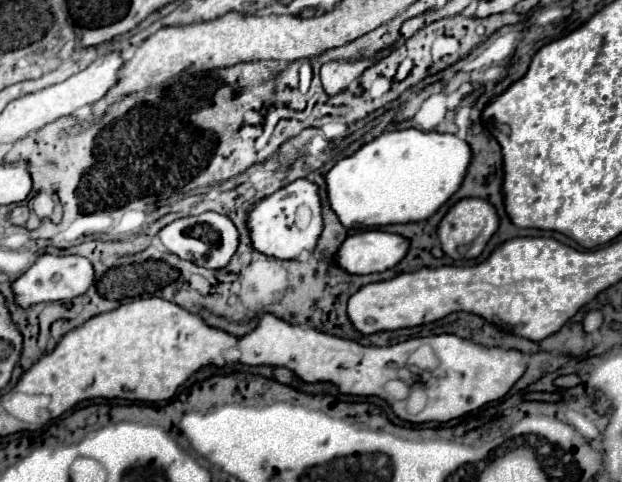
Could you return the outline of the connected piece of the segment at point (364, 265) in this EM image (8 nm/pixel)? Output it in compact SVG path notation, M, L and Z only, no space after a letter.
M366 230L348 236L336 250L332 264L348 274L372 274L396 266L406 252L406 238L382 230Z

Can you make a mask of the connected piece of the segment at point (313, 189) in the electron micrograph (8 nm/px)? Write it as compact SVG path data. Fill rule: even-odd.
M302 178L302 180L296 180L296 182L276 190L274 194L258 200L248 210L246 226L248 226L248 232L250 232L252 248L266 254L266 256L274 256L274 258L280 258L280 260L290 260L290 258L298 258L298 254L302 250L314 250L316 240L322 232L318 186L314 182L310 182L308 178ZM300 206L308 206L308 210L310 210L310 222L308 222L306 228L296 226L296 214L298 214Z

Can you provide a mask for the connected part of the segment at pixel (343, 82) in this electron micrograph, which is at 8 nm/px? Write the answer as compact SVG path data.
M330 60L322 64L320 78L326 94L338 94L346 90L356 78L362 74L362 62L350 62L350 60Z

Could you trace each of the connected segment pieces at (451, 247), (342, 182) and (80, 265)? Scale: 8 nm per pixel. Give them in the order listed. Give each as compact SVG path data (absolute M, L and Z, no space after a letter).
M462 198L440 220L436 234L444 254L448 254L454 260L470 260L480 256L480 252L484 250L486 242L496 232L496 228L498 228L498 214L492 204L480 198Z
M406 128L406 130L382 132L372 142L360 146L352 156L338 160L330 168L330 172L326 172L324 180L326 180L330 208L334 210L344 228L408 224L430 218L460 188L468 164L470 164L470 146L458 136Z
M42 254L20 278L12 282L12 292L16 298L16 304L20 308L30 308L40 302L50 302L52 300L69 300L72 296L80 296L88 290L90 282L94 276L94 268L90 260L82 256L54 256L54 254Z

